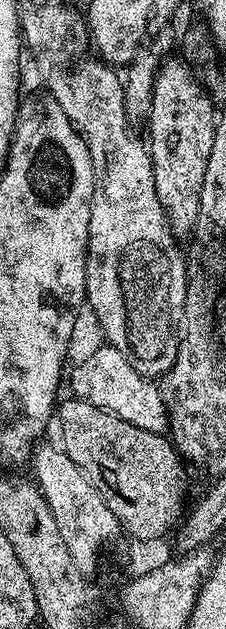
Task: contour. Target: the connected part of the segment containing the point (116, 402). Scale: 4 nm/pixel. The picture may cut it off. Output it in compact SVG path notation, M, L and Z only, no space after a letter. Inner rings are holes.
M101 346L72 368L72 392L77 400L85 400L147 432L163 433L168 426L168 411L155 379L138 374L134 366L117 348Z

